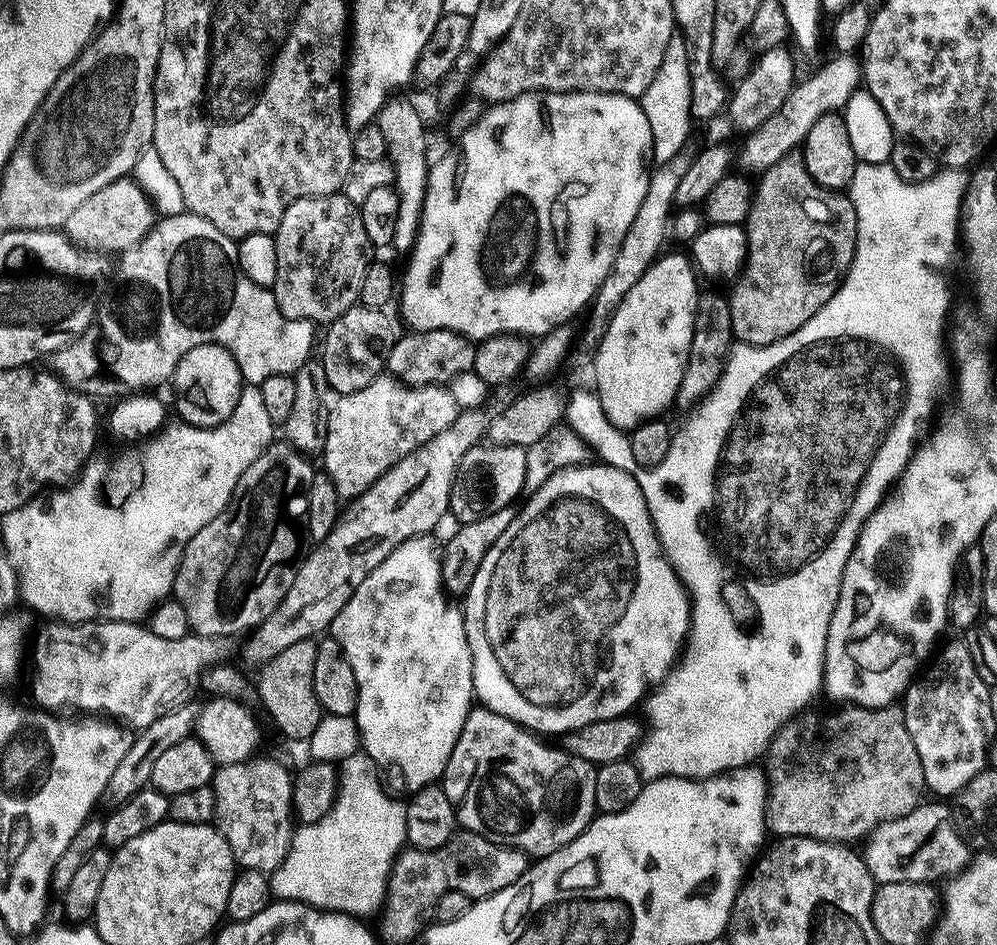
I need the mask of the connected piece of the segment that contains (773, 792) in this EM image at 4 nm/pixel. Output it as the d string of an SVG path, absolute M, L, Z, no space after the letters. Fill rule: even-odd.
M845 703L837 712L812 712L805 710L798 716L787 720L783 726L776 731L776 736L768 745L766 760L766 799L764 801L764 823L773 837L783 838L785 836L805 836L810 840L828 840L831 842L853 842L852 840L863 841L872 835L880 824L890 822L894 818L902 818L910 814L922 803L925 795L926 785L922 774L922 758L918 758L918 750L910 738L910 730L906 730L904 721L904 710L900 706L889 706L886 708L863 708L861 704Z

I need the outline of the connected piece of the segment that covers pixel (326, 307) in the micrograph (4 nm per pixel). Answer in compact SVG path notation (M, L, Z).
M342 194L298 198L298 202L290 205L286 214L282 214L282 222L274 235L278 250L278 274L270 290L278 310L287 320L310 320L317 326L327 326L346 314L346 310L357 307L362 278L366 278L370 263L366 226L362 226L357 205L350 203Z

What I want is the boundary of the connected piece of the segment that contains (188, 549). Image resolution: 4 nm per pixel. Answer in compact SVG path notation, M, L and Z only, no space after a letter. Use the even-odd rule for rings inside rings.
M273 442L269 444L265 448L264 453L249 466L246 474L242 474L242 478L238 478L238 486L234 490L232 501L213 520L206 522L206 526L202 526L198 530L198 534L194 534L188 544L185 545L184 551L181 554L180 564L177 566L176 580L173 582L172 592L174 593L175 600L182 606L182 610L186 610L188 627L195 635L207 638L221 638L220 636L236 636L239 632L248 634L253 629L256 629L264 619L269 618L278 604L286 597L286 592L294 583L298 565L297 557L301 555L300 535L302 538L306 532L308 491L311 489L314 479L312 464L308 460L311 459L290 443Z

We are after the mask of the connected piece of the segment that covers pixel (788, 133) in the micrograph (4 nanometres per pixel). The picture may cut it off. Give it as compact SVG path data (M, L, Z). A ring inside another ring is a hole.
M836 54L833 60L828 60L813 76L799 81L790 90L786 102L762 126L753 129L747 136L744 149L738 152L738 160L748 168L753 168L756 174L774 166L784 156L793 155L803 145L806 134L810 134L810 126L822 118L822 114L840 112L847 106L847 100L861 87L862 64L855 55Z

